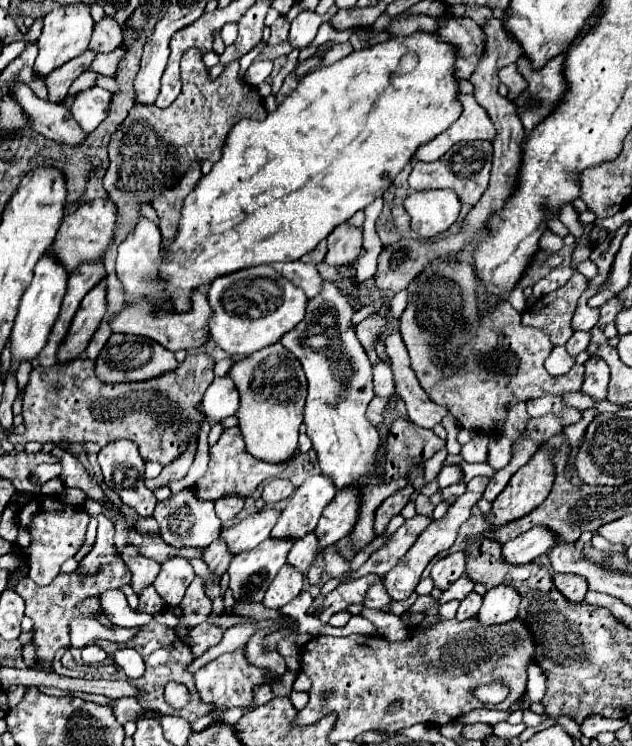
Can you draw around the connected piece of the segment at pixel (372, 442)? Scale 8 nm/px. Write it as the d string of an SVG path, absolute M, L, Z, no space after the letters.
M324 282L316 298L306 304L304 320L286 332L280 342L300 360L308 378L308 400L304 408L306 434L312 438L312 448L318 454L322 474L332 476L336 488L344 488L352 482L362 486L362 510L352 532L352 542L364 548L374 540L374 510L396 490L408 484L400 480L400 486L388 486L386 482L372 478L374 458L380 444L378 430L366 420L366 406L372 400L372 364L354 334L354 296L338 288L336 282Z

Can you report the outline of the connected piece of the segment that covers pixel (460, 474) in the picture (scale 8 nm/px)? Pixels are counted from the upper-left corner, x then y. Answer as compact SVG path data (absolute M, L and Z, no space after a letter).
M450 462L450 464L442 464L436 482L440 488L452 486L452 484L460 484L464 480L464 468L462 462Z

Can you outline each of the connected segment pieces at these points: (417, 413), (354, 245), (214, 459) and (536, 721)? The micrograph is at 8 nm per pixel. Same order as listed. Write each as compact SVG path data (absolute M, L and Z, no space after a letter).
M394 332L392 336L386 336L384 344L386 344L388 356L392 358L396 392L400 392L402 400L406 402L406 410L408 410L410 420L422 428L434 428L446 416L448 410L444 406L432 404L432 400L428 400L428 394L420 388L416 374L410 368L408 352L404 348L400 334Z
M350 222L338 224L328 236L328 254L326 262L332 266L352 264L362 248L362 230L352 226Z
M228 428L220 436L220 440L210 448L210 468L204 478L200 478L194 488L198 492L198 498L202 500L218 500L228 494L238 494L238 496L250 496L262 482L276 478L280 472L284 472L290 466L290 460L284 464L268 464L262 460L256 460L248 450L244 448L244 438L240 436L240 428Z
M530 708L524 710L524 724L526 724L526 726L536 728L536 726L540 726L544 720L548 720L548 718L550 718L548 714L536 714L536 712L532 712Z

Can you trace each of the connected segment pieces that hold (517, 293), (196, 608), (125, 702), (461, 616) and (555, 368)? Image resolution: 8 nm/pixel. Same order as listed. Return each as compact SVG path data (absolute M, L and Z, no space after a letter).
M515 288L507 299L508 302L513 306L514 309L518 310L518 312L522 313L526 310L526 297L523 294L522 289Z
M196 576L192 580L192 584L188 586L186 596L184 596L180 606L182 606L182 612L184 612L184 624L190 626L190 628L208 620L208 616L212 612L212 600L206 596L204 580L200 576Z
M118 698L116 704L112 706L112 710L120 724L126 724L128 720L138 720L144 712L144 708L134 698Z
M470 592L462 602L460 602L460 608L458 608L458 614L456 618L458 620L466 620L470 616L476 616L478 610L480 610L480 604L482 604L482 596L478 592Z
M556 346L545 361L547 372L554 377L566 374L575 364L575 358L571 357L564 346Z

